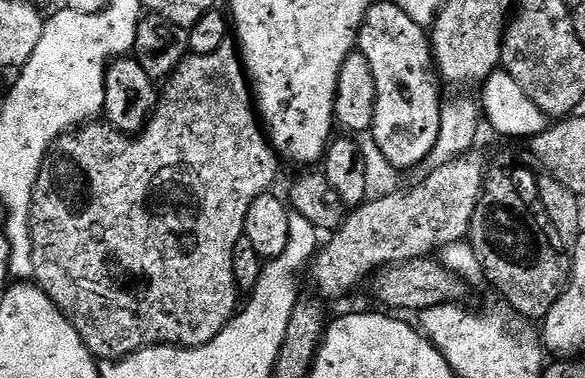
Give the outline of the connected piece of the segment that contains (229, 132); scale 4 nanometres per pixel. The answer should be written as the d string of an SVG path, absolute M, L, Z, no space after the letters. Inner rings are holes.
M231 41L224 42L222 48L218 48L218 52L210 52L209 54L192 54L185 58L182 65L173 72L172 77L163 83L162 89L158 94L156 109L153 110L148 125L143 131L135 136L129 136L120 130L105 124L103 121L96 120L91 124L85 124L69 133L63 134L48 154L44 157L42 168L38 172L38 184L34 184L34 196L32 197L32 213L30 215L30 229L33 236L33 256L34 256L34 282L41 290L46 292L46 296L50 296L50 300L54 300L54 304L62 311L70 320L70 324L74 324L74 328L78 332L78 336L82 336L82 340L86 344L86 348L97 359L100 360L119 360L128 358L132 354L136 354L139 350L144 350L147 346L183 346L191 348L194 346L205 346L210 344L210 340L214 340L214 336L218 336L218 332L222 332L222 328L226 328L226 324L235 318L238 313L238 303L241 301L241 291L236 289L236 281L234 280L234 248L242 241L244 237L244 225L246 224L246 212L250 212L250 204L254 204L254 200L258 200L258 196L269 193L273 189L272 185L276 182L276 172L278 170L278 155L272 148L272 143L268 141L263 129L258 125L258 114L254 109L254 95L250 89L249 79L246 77L246 71L240 61L240 55L237 47Z

